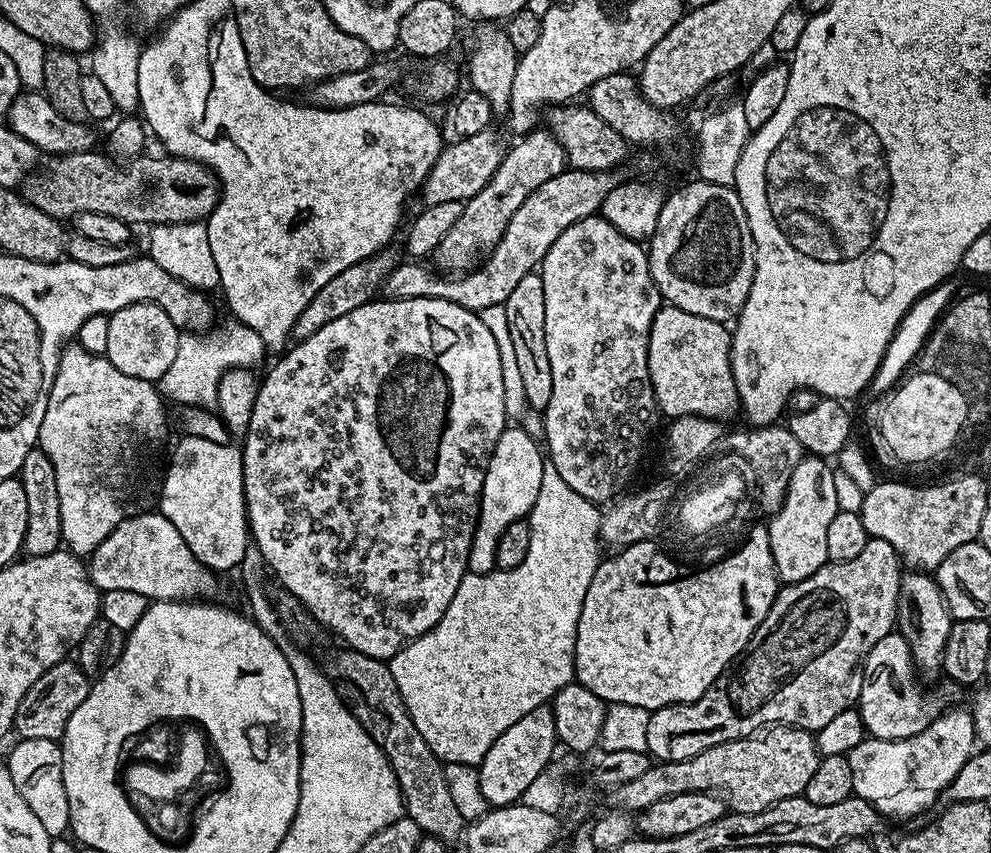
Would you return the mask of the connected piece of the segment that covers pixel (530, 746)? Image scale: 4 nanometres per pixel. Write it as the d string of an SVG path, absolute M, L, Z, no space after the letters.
M545 706L530 710L526 718L518 718L490 750L486 750L484 761L478 766L481 792L485 802L493 809L517 803L526 794L530 782L542 774L542 770L553 763L552 755L558 749L554 714Z

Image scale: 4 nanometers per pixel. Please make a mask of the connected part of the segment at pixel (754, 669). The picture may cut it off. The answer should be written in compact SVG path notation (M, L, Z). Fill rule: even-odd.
M869 538L866 542L866 547L862 550L862 554L858 554L858 558L850 558L846 562L826 563L814 574L810 574L810 578L806 578L797 584L783 585L777 591L774 602L766 614L766 618L762 618L758 630L754 630L750 642L746 642L743 650L736 655L735 660L729 664L728 669L708 687L706 694L702 694L702 698L698 698L689 704L671 704L665 708L655 709L652 712L650 722L646 725L648 755L657 761L694 758L694 754L702 754L702 750L710 750L722 742L741 740L743 736L759 733L773 724L795 724L797 728L804 728L808 732L815 734L820 728L826 726L828 722L838 717L838 714L851 709L860 699L860 691L862 690L862 682L864 681L864 669L862 665L865 658L870 654L874 642L878 642L881 638L886 638L886 634L893 631L896 623L896 607L900 601L901 575L902 561L899 554L894 550L894 546L890 546L890 542L882 542L881 540Z

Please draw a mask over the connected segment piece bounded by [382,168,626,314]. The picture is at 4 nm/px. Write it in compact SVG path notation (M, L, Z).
M572 168L558 174L558 178L550 178L550 182L542 182L542 186L538 186L538 190L534 190L534 194L530 194L530 198L526 198L522 206L518 206L514 218L510 218L510 226L506 226L496 247L483 257L479 266L455 278L449 278L447 275L437 274L431 267L423 268L420 265L423 263L401 262L384 279L383 295L389 300L433 296L454 302L477 314L486 306L505 304L511 292L518 287L518 282L522 282L526 274L539 269L550 246L558 242L558 234L562 234L562 230L574 226L574 222L582 218L599 213L602 202L606 200L606 194L625 183L626 176L622 173L620 170L587 172L581 168Z

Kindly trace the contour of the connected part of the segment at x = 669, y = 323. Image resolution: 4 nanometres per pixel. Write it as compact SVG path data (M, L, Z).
M661 306L656 311L654 322L650 326L648 339L648 369L650 382L654 386L656 406L665 417L701 416L707 420L727 421L727 416L737 415L740 408L740 395L734 382L730 366L732 334L729 325L723 320L698 318L698 314L686 314L671 306Z

